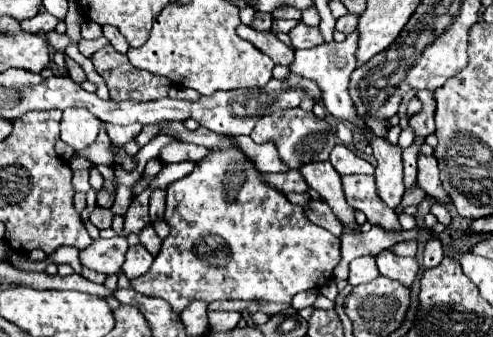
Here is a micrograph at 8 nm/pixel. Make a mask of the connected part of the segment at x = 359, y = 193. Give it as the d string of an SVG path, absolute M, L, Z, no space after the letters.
M343 175L341 181L347 203L353 209L363 211L369 223L381 225L383 229L401 229L397 213L391 207L387 207L377 195L373 175Z

